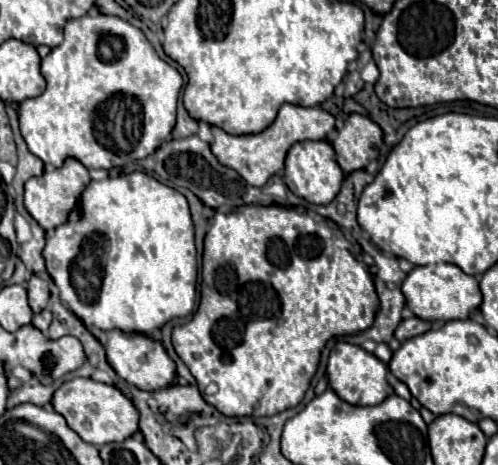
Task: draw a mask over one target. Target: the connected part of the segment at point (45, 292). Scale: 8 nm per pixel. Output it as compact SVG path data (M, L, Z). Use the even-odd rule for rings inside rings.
M32 274L32 278L28 280L28 300L30 300L30 308L38 314L46 308L48 304L48 298L50 298L50 288L48 288L48 282L42 280L40 276Z

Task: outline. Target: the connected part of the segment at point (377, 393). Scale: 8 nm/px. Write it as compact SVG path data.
M338 342L328 358L328 386L348 404L352 406L376 406L390 394L394 394L392 386L386 382L386 366L374 356L362 350L360 346Z

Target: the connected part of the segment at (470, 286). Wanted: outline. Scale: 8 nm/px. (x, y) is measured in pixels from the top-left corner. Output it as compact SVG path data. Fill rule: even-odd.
M436 264L436 266L414 266L402 282L402 292L406 296L406 306L414 316L426 322L450 322L450 320L466 320L472 312L476 312L482 304L482 292L478 288L478 280L474 276L464 274L454 264Z

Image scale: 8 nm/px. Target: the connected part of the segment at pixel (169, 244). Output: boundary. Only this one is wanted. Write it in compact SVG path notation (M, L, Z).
M132 172L126 176L116 176L116 178L106 178L100 182L90 182L86 190L82 192L80 198L80 212L72 212L68 216L68 222L64 226L58 226L54 234L46 240L44 248L44 260L46 260L46 270L52 276L54 284L58 286L60 298L68 304L68 308L86 324L86 326L96 326L100 330L122 330L128 334L150 334L156 328L162 328L166 322L172 318L184 318L194 310L196 302L196 276L198 276L198 264L196 264L196 246L194 246L194 226L190 220L190 210L186 198L176 192L174 188L168 188L160 184L156 178L144 174L144 172Z

